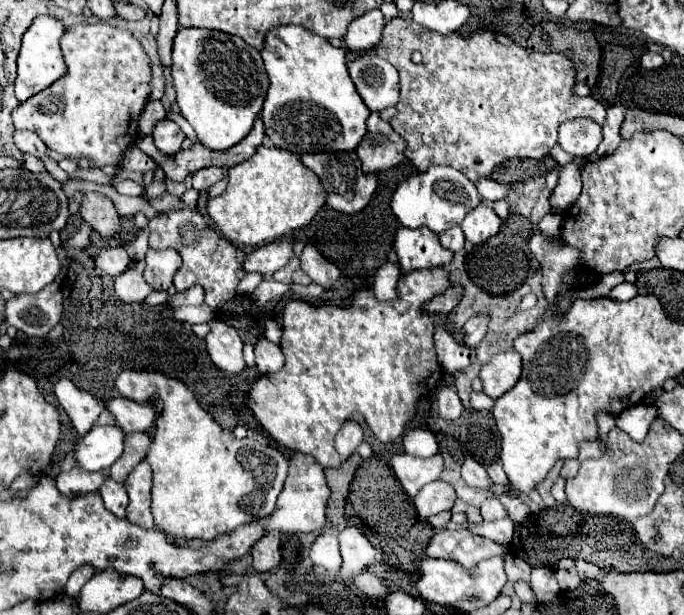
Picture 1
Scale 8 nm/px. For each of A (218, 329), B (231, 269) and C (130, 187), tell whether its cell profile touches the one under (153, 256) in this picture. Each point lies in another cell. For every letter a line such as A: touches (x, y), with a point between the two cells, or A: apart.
A: apart
B: touches (177, 252)
C: apart

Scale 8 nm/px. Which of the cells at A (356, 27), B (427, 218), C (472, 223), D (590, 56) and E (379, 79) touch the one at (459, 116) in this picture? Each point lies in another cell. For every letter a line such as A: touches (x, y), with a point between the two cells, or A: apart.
A: touches (380, 38)
B: touches (453, 168)
C: apart
D: touches (558, 53)
E: touches (397, 72)

